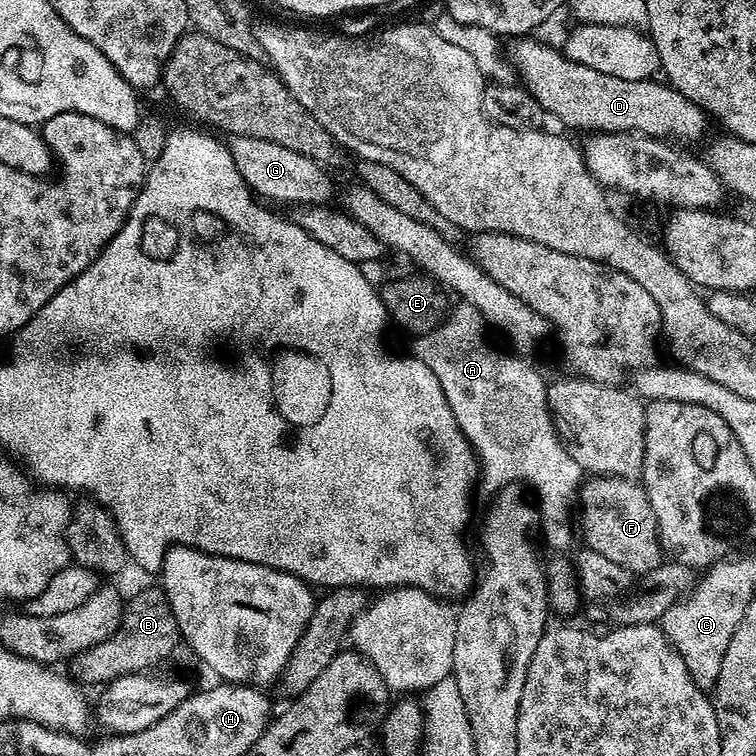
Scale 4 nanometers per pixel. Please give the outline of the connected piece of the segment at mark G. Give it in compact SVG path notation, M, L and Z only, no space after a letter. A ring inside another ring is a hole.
M248 135L228 136L226 143L239 174L255 195L288 202L290 206L328 204L331 201L334 192L331 173L304 154L298 154L268 139L250 138Z

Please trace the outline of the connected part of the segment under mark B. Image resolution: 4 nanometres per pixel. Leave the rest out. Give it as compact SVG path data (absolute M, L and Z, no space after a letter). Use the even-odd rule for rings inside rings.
M163 587L144 588L136 592L127 601L124 617L118 630L106 642L98 642L85 652L72 657L71 675L81 685L104 684L107 680L118 682L123 676L135 676L147 673L155 664L160 664L176 647L181 647L180 627L174 618L174 610L170 610L170 602L166 598Z

